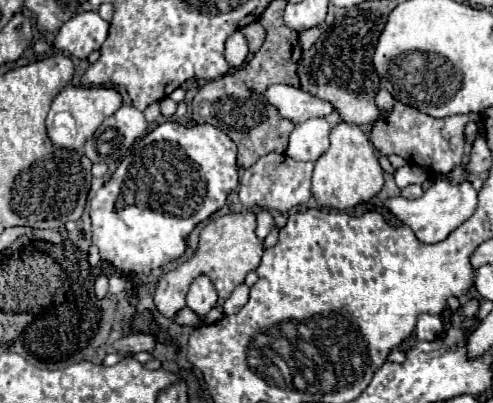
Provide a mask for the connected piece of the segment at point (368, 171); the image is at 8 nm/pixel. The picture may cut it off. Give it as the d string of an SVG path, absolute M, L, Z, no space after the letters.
M340 122L330 132L330 148L316 160L312 174L312 194L320 206L344 210L368 202L384 186L384 172L368 136L356 126Z

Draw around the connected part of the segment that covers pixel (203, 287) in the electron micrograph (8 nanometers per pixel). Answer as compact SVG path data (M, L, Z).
M198 276L186 296L186 306L198 316L206 316L218 304L218 294L206 276Z

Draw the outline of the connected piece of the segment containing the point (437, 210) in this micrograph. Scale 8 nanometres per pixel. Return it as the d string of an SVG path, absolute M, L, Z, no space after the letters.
M446 180L434 182L422 198L416 200L408 200L404 196L390 196L382 202L382 208L386 208L398 222L402 222L404 226L408 226L416 238L424 244L436 244L442 242L452 230L456 230L462 222L466 222L474 210L476 210L476 190L472 188L472 184L468 180L460 182L460 184L450 184Z

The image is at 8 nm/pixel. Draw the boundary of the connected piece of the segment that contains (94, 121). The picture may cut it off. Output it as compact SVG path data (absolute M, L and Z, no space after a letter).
M68 84L52 102L52 108L46 118L47 134L56 146L80 152L84 148L84 142L96 132L102 120L114 114L120 108L120 104L122 104L122 94L112 86L86 88L86 86Z

